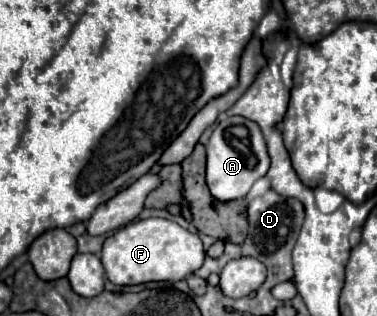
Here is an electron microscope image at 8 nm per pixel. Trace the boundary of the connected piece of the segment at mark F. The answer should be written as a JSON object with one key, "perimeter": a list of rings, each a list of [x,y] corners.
{"perimeter":[[[147,218],[135,220],[111,234],[101,250],[101,262],[107,268],[107,278],[113,284],[143,284],[143,282],[177,282],[201,268],[205,258],[203,244],[197,234],[181,228],[173,220]]]}

